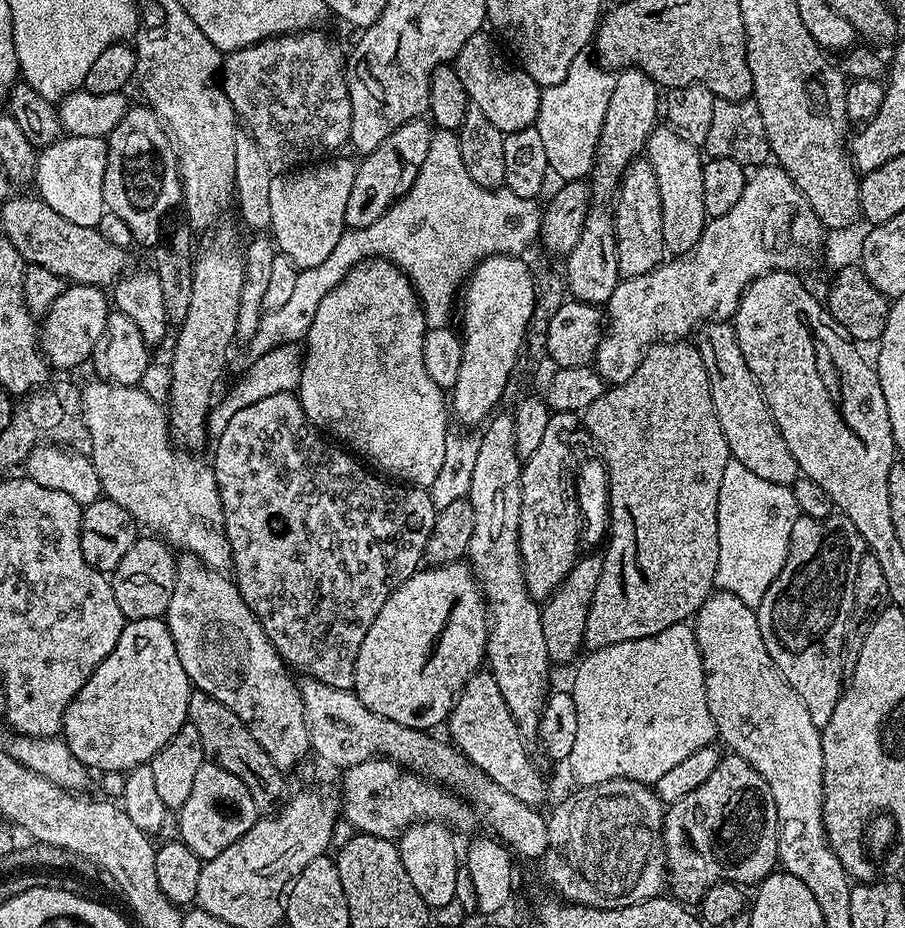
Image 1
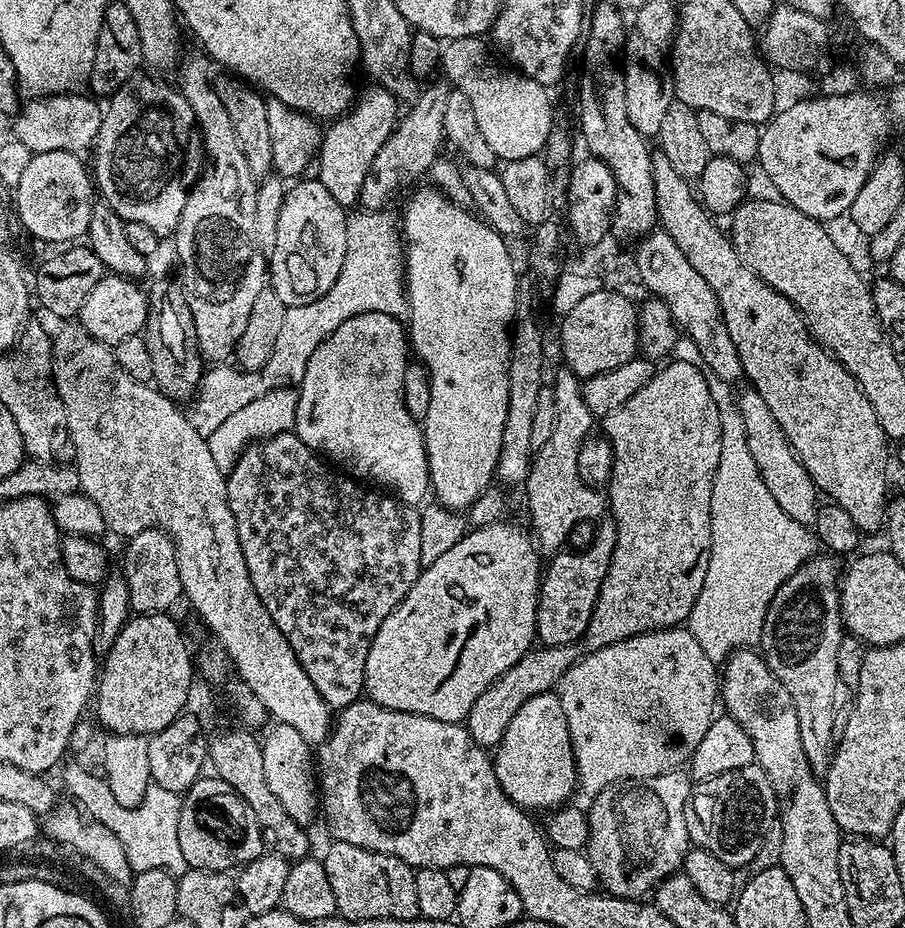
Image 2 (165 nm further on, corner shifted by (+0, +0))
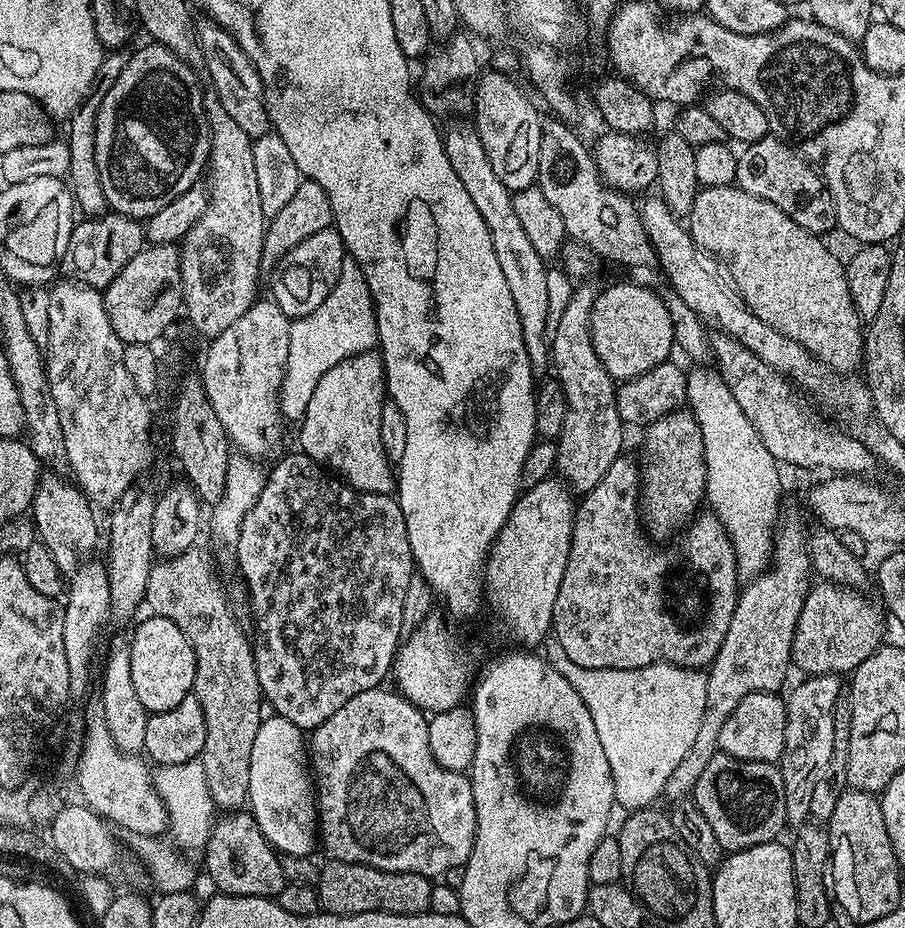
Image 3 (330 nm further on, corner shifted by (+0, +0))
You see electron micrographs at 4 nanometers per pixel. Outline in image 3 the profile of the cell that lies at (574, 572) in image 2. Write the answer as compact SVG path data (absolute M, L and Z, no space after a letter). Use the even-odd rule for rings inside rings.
M622 454L610 462L602 482L579 497L570 558L566 574L562 574L558 598L554 598L551 635L562 642L570 662L587 668L677 664L707 669L722 646L722 638L726 638L726 630L730 630L730 618L734 618L736 598L742 587L734 546L723 522L711 514L697 515L675 539L657 546L642 530L640 478L640 464Z

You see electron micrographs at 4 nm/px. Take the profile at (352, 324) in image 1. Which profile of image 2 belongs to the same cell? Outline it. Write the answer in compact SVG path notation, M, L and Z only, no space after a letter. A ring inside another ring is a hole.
M366 312L352 318L346 318L346 322L342 322L342 326L338 326L338 330L334 330L318 346L318 350L314 350L314 354L310 354L310 362L306 362L306 374L301 378L298 385L300 397L298 398L294 431L298 438L302 438L302 442L306 442L306 446L312 448L313 452L323 454L333 465L339 466L345 473L351 474L353 477L359 478L364 482L372 482L368 480L376 479L381 484L377 484L381 489L387 490L404 504L416 506L419 505L418 502L424 495L429 495L432 479L428 473L428 451L424 445L424 429L421 421L415 415L412 415L404 401L403 382L406 378L409 363L410 340L406 335L405 325L397 317L385 312Z

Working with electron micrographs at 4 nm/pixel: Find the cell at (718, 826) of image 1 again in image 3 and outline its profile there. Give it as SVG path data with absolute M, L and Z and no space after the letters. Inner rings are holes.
M717 754L706 762L706 770L702 770L694 789L694 799L698 810L702 810L702 818L710 822L714 838L728 854L773 843L786 828L786 790L776 764Z

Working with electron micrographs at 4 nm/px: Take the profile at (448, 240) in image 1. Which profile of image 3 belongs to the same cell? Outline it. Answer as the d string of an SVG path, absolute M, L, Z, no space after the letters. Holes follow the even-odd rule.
M345 258L340 277L330 294L326 294L326 302L310 314L292 320L288 368L279 390L281 417L288 419L289 416L293 422L303 420L306 406L310 406L310 394L314 394L314 386L318 386L322 374L326 374L326 370L334 370L338 362L373 351L376 347L376 304L372 300L370 286L366 286L364 271L356 261Z

